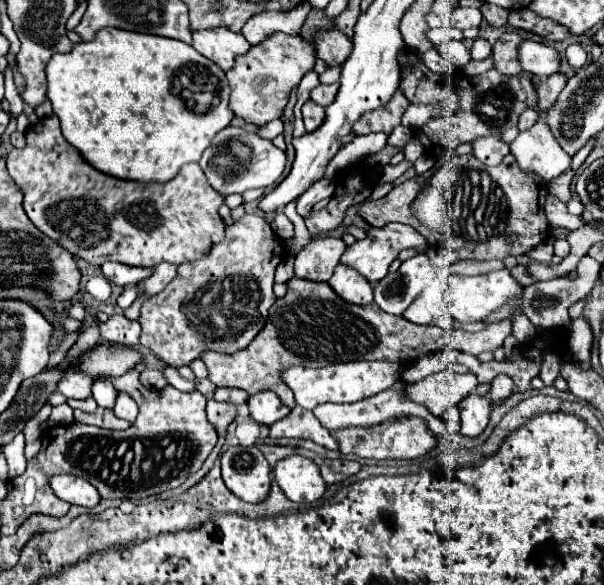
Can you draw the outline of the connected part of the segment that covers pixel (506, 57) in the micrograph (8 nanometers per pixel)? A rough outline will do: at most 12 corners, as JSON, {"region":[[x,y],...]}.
{"region":[[505,32],[493,44],[495,68],[519,76],[517,46],[523,38]]}

